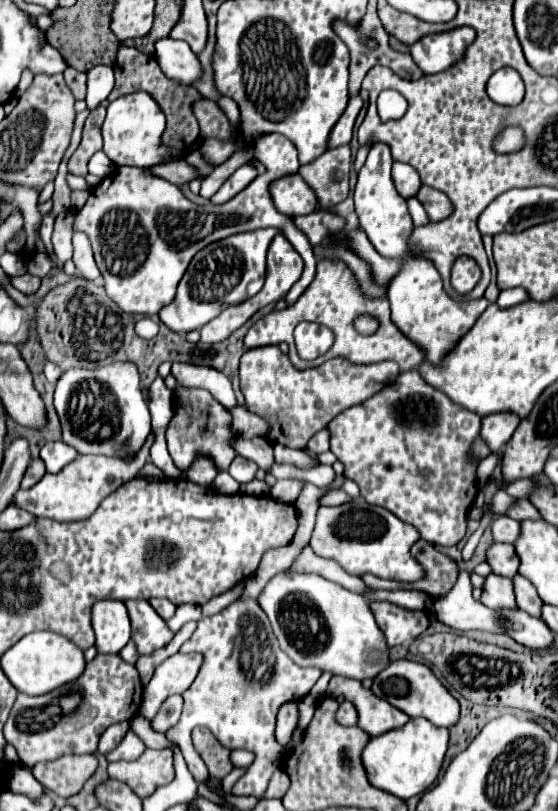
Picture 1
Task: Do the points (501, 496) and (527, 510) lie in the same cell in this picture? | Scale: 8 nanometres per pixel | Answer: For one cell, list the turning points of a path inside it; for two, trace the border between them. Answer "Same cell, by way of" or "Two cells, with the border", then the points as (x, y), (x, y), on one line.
Two cells, with the border (505, 514), (506, 511), (509, 511), (512, 507), (515, 507), (518, 504), (519, 499)

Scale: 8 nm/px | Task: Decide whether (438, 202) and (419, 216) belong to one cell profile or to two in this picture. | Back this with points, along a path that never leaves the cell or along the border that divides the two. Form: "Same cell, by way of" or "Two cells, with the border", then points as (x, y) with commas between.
Two cells, with the border (416, 196), (416, 199), (418, 199), (418, 201), (424, 206), (427, 216), (429, 217), (429, 220)

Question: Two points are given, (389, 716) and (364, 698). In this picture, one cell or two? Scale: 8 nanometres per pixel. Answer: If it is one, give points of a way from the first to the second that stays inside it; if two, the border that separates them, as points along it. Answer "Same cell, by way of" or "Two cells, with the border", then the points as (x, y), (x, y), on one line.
Same cell, by way of (380, 715)

